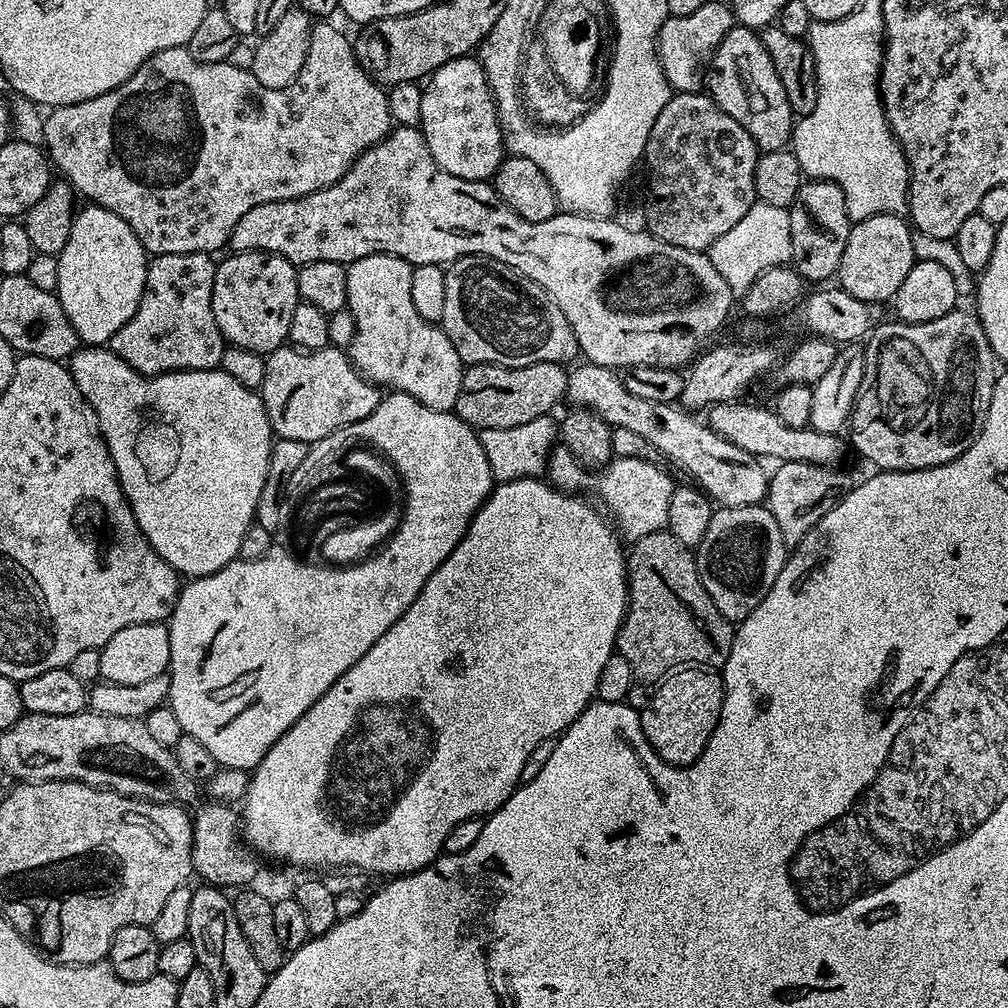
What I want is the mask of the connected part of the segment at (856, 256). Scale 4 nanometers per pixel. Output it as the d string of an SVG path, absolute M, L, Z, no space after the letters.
M878 214L855 221L850 230L850 238L846 238L846 251L842 254L838 273L839 287L846 294L873 306L880 306L883 300L891 301L898 286L902 286L906 274L910 274L912 265L917 261L912 245L913 235L909 221L900 214Z

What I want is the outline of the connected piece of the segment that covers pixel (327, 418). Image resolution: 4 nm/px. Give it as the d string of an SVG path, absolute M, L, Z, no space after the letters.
M295 346L275 348L264 356L266 362L266 378L262 378L259 388L260 398L264 401L264 409L273 433L281 440L293 440L309 446L322 438L350 426L354 422L362 422L366 414L370 414L380 405L382 392L372 381L364 379L360 371L348 358L347 351L340 352L335 346L305 350Z

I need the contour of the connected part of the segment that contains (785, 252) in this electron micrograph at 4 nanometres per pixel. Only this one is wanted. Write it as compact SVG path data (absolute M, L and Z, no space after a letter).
M755 203L746 215L727 234L722 234L718 242L708 247L707 256L714 262L714 270L722 274L726 286L733 294L743 294L754 286L754 282L766 270L785 267L791 261L790 218L788 209Z

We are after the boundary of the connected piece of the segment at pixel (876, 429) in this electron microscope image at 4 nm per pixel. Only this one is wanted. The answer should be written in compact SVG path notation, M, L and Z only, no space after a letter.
M950 311L942 318L934 318L934 322L891 322L881 328L879 325L873 327L867 337L863 345L862 386L858 386L858 394L848 416L846 436L850 444L852 439L857 454L877 464L877 469L909 472L954 462L954 458L970 450L984 429L996 385L998 361L982 330L979 316L971 311L960 311Z

